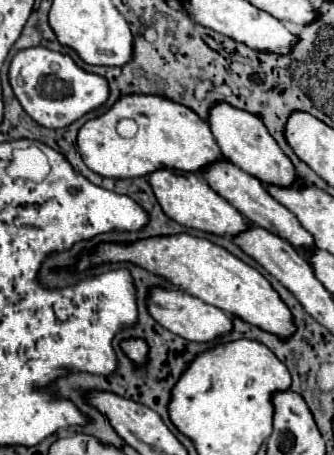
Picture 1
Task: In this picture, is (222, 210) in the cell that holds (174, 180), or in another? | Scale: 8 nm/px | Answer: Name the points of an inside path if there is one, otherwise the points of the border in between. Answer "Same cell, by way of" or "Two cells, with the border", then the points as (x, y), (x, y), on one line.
Same cell, by way of (209, 203)

